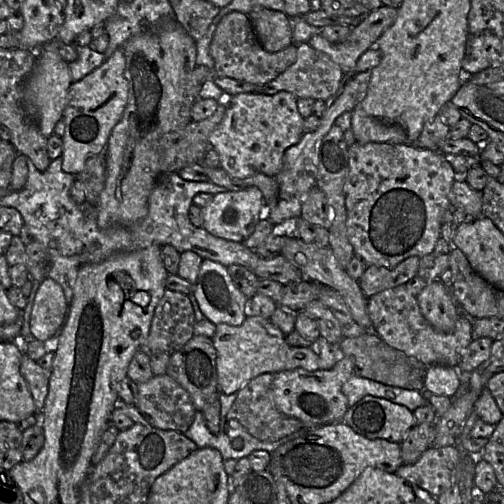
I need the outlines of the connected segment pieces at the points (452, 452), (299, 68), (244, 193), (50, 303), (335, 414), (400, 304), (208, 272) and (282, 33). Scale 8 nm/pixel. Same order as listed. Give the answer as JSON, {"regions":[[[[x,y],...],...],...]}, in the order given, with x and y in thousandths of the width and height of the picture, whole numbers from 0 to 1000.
{"regions":[[[[903,883],[877,889],[855,885],[823,921],[800,921],[784,938],[823,956],[867,990],[895,964],[911,909],[911,891]]],[[[613,85],[589,89],[589,115],[583,127],[571,133],[544,159],[508,169],[512,185],[544,188],[558,181],[579,185],[587,194],[619,194],[647,200],[663,188],[683,151],[683,143],[649,107],[623,97]]],[[[500,369],[423,387],[403,411],[403,446],[433,472],[482,480],[526,427],[526,401],[514,373]]],[[[89,552],[67,593],[62,629],[62,669],[83,679],[107,669],[133,623],[133,601],[123,569],[103,552]]],[[[683,706],[653,734],[611,736],[601,730],[544,740],[540,788],[550,812],[562,821],[621,841],[655,841],[681,833],[692,812],[679,766],[702,742],[700,708]]],[[[804,565],[766,573],[728,591],[728,619],[738,639],[740,659],[776,688],[845,724],[907,728],[938,675],[937,643],[919,617],[899,659],[871,659],[841,631],[827,591],[806,573]]],[[[403,514],[383,583],[401,621],[427,645],[478,645],[494,625],[494,597],[464,563],[450,530]]],[[[516,14],[492,32],[514,85],[530,103],[548,105],[579,87],[579,38],[565,24]]]]}

